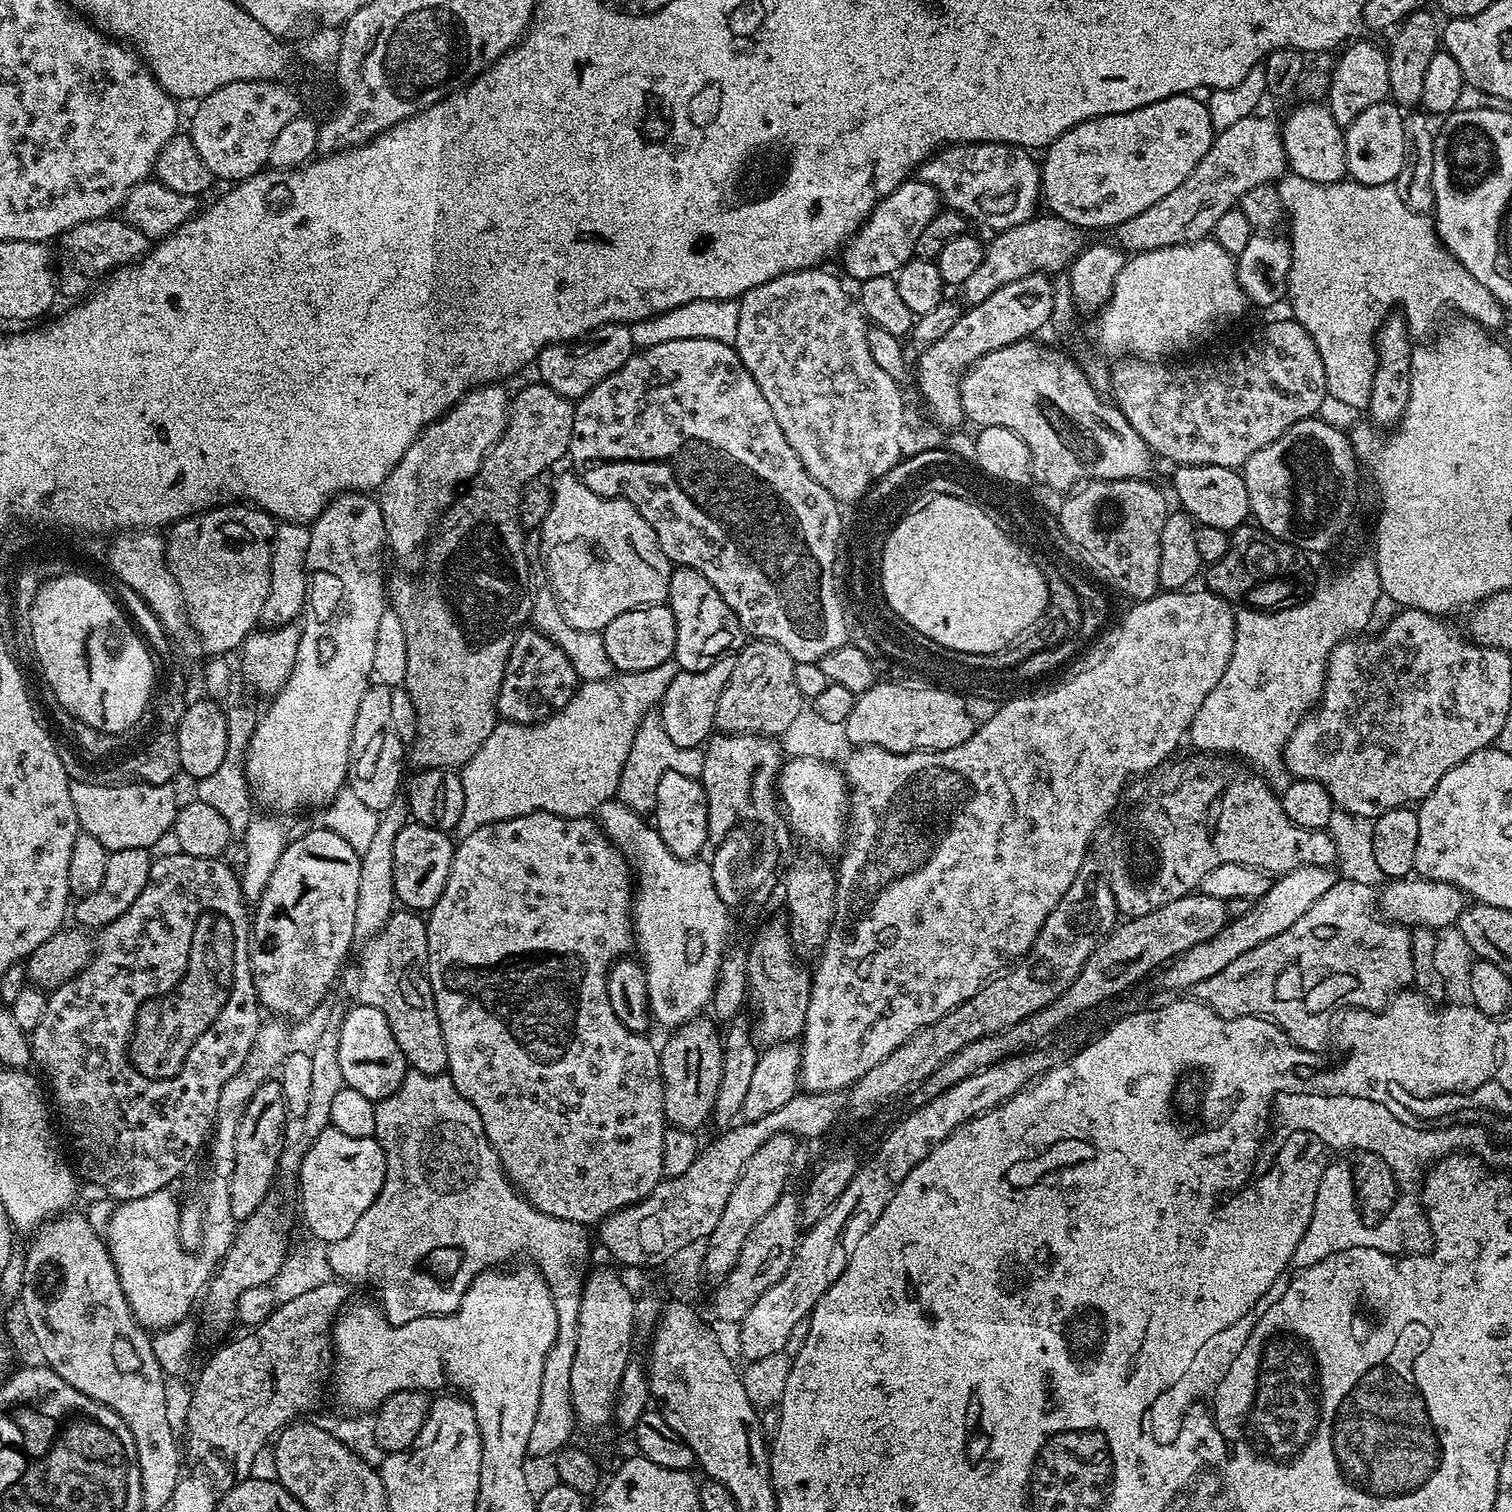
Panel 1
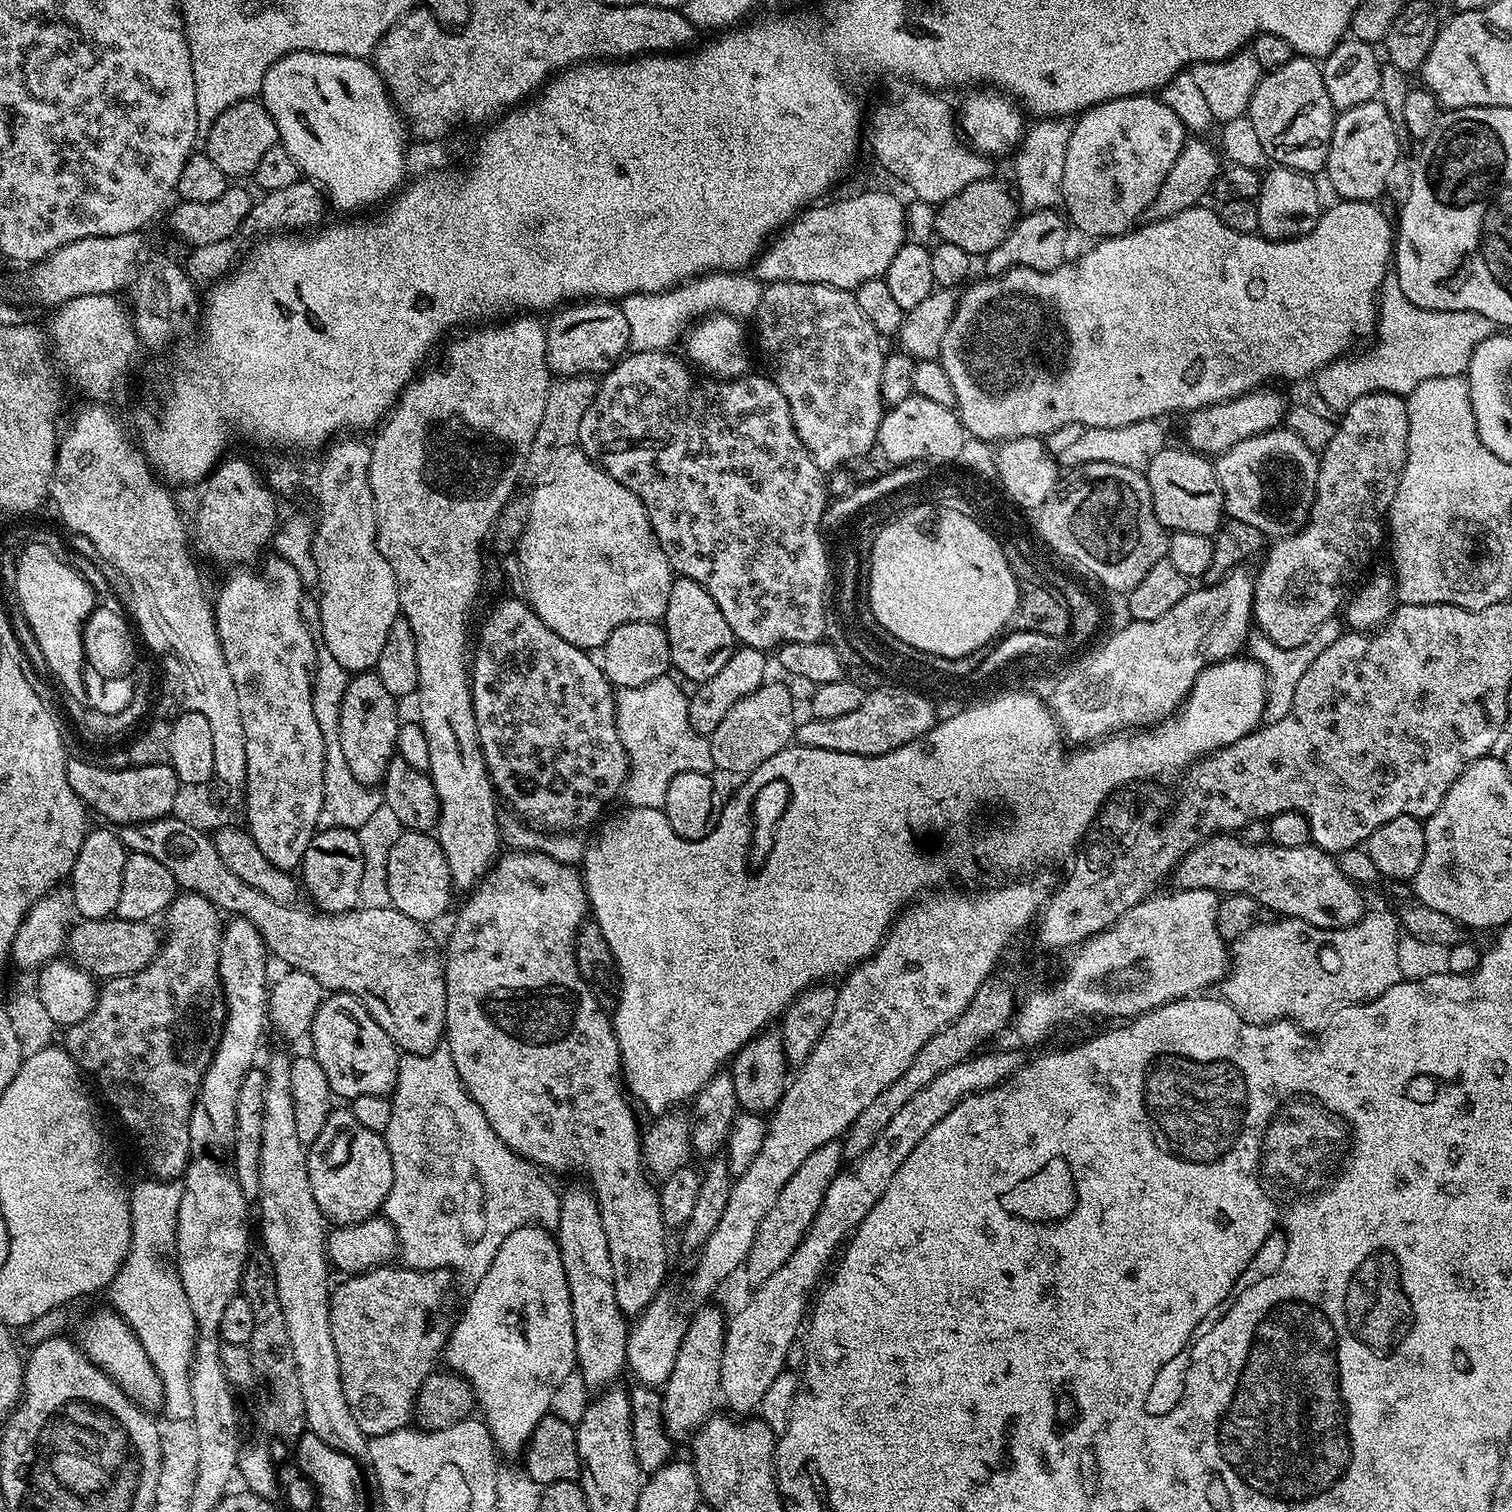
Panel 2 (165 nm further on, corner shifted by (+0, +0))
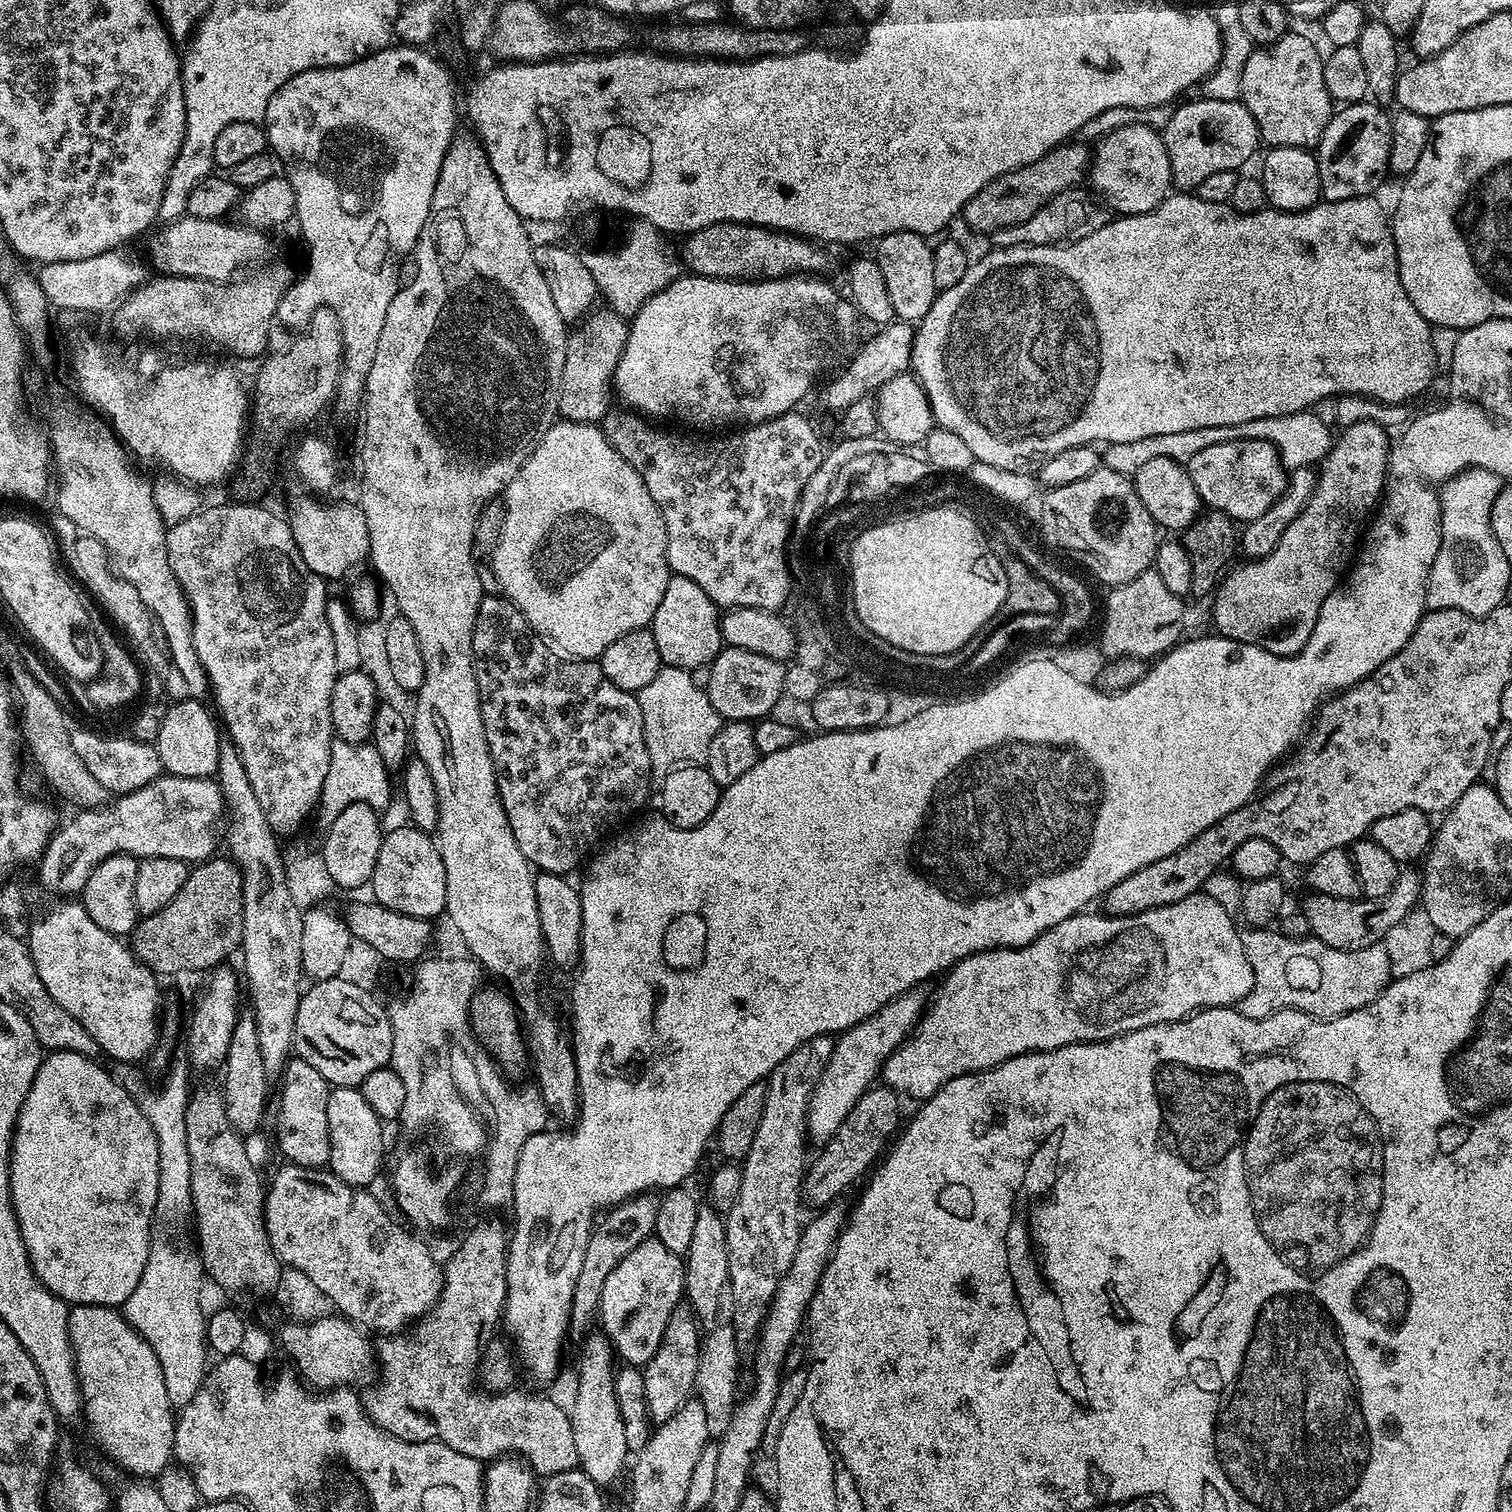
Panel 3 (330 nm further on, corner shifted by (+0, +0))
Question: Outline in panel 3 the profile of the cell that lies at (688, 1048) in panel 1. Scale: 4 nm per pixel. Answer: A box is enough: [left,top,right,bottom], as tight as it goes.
[568,1195,660,1342]

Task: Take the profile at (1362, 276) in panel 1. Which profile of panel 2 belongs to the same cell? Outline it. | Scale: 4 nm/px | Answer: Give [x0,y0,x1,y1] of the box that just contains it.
[1315,278,1494,414]

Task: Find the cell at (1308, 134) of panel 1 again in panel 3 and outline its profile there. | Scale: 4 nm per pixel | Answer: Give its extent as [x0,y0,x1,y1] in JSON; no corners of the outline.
[1240,30,1334,149]

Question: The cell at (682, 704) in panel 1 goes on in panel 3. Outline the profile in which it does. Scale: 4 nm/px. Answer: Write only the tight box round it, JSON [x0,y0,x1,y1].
[706,647,785,722]

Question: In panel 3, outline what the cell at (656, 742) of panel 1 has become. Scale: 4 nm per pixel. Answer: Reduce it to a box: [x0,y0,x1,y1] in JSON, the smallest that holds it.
[635,667,722,778]

